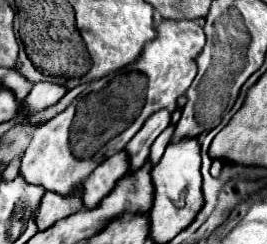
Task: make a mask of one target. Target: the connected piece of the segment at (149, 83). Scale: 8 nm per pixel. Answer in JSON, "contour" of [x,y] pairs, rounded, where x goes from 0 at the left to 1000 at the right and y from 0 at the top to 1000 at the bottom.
{"contour":[[[610,82],[588,98],[588,156],[551,172],[536,197],[536,221],[521,246],[446,295],[423,295],[363,336],[341,336],[318,361],[318,385],[288,402],[243,459],[184,492],[176,508],[146,516],[86,656],[71,680],[71,721],[86,721],[109,754],[146,754],[184,787],[213,787],[236,803],[273,795],[281,779],[303,779],[311,746],[333,730],[333,713],[408,639],[431,623],[453,623],[468,590],[521,541],[521,525],[543,508],[543,492],[603,451],[648,451],[670,393],[700,377],[715,352],[730,303],[738,303],[738,230],[768,189],[768,139],[760,115],[738,90],[715,82]]]}

